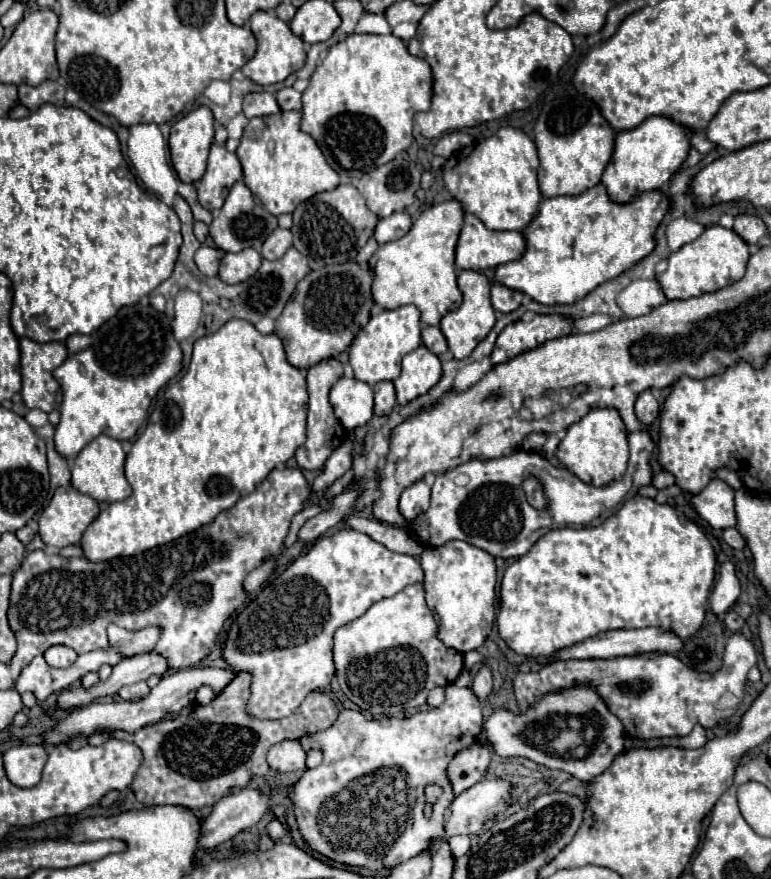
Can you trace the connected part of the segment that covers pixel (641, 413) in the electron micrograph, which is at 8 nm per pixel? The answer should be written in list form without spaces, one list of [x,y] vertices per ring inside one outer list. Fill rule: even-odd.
[[[652,391],[640,393],[640,397],[636,399],[636,417],[644,425],[652,425],[658,419],[658,415],[660,415],[660,403],[652,395]]]

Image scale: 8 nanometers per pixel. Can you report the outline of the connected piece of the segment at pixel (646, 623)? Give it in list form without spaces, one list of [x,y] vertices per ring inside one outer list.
[[[632,497],[628,499],[622,509],[612,515],[610,519],[606,519],[602,525],[598,527],[584,527],[584,529],[574,529],[574,527],[562,527],[562,529],[552,529],[548,531],[544,537],[540,537],[540,541],[536,541],[536,545],[522,555],[520,559],[516,559],[508,569],[506,569],[506,593],[504,593],[504,579],[502,579],[502,601],[500,601],[500,613],[498,613],[498,631],[502,635],[502,639],[508,643],[508,647],[512,651],[516,651],[518,655],[526,655],[526,657],[548,657],[552,655],[556,649],[564,649],[570,647],[578,641],[584,641],[588,637],[598,635],[600,631],[608,631],[608,629],[644,629],[644,627],[660,627],[660,629],[672,629],[672,633],[676,633],[678,637],[690,637],[694,635],[702,623],[704,623],[704,615],[706,615],[706,603],[714,585],[714,577],[716,577],[716,555],[714,555],[714,547],[708,541],[708,537],[700,531],[700,527],[686,519],[686,515],[682,511],[678,511],[672,505],[658,505],[654,499],[646,499],[646,497]]]

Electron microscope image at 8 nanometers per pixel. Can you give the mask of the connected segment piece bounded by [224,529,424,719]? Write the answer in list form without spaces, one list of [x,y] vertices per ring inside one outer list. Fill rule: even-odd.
[[[342,529],[318,539],[282,575],[278,575],[274,583],[262,589],[262,593],[236,617],[228,631],[224,659],[236,673],[250,671],[254,677],[252,695],[246,705],[248,713],[260,719],[282,719],[294,713],[308,693],[326,689],[334,677],[332,641],[336,629],[364,615],[372,603],[422,581],[424,571],[414,557],[394,553],[360,531]]]

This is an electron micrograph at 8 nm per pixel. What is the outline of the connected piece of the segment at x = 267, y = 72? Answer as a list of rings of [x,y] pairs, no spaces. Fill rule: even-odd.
[[[256,11],[250,19],[250,29],[258,41],[258,51],[256,55],[242,67],[242,73],[260,83],[260,85],[272,85],[284,81],[290,73],[298,71],[306,63],[306,51],[304,51],[304,41],[296,37],[288,23],[280,21],[272,11]]]

